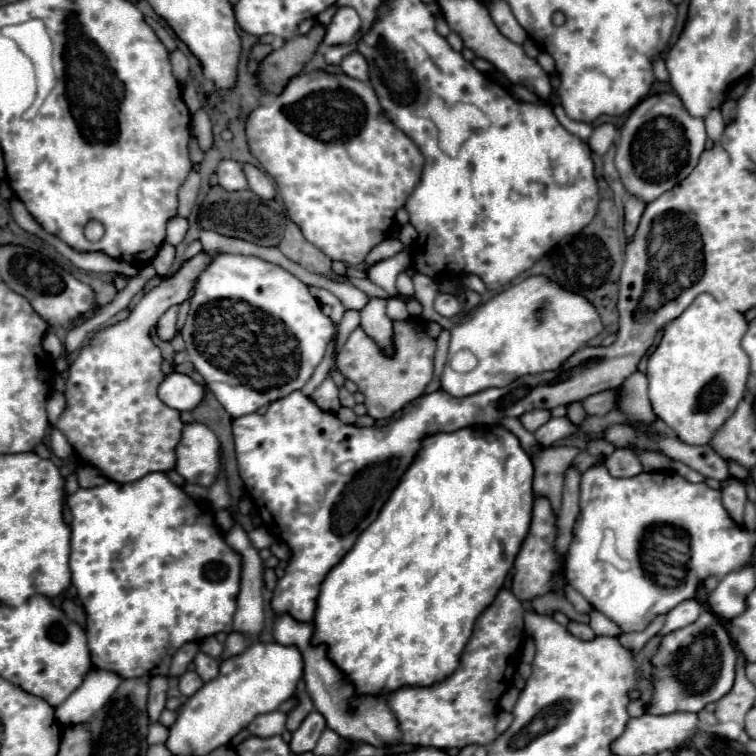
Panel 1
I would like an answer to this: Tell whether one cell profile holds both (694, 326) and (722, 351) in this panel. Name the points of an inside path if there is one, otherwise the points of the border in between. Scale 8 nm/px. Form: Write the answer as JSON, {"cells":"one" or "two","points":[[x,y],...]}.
{"cells":"one","points":[[724,339]]}

